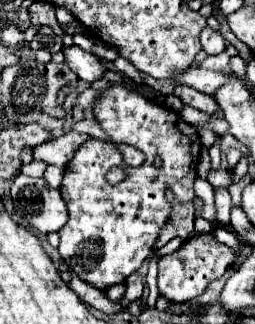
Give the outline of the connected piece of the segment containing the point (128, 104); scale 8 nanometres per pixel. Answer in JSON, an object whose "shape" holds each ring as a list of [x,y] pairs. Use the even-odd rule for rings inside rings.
{"shape":[[[120,84],[100,94],[96,100],[96,118],[114,144],[90,138],[66,166],[58,190],[70,216],[64,230],[58,232],[58,252],[80,280],[104,292],[114,284],[124,284],[152,254],[160,228],[168,220],[164,190],[170,188],[180,202],[194,200],[192,186],[202,146],[198,132],[186,124],[178,112],[158,104],[142,104],[142,94]],[[118,144],[128,144],[144,152],[144,164],[138,168],[126,166]],[[154,156],[162,158],[160,168],[154,166]],[[112,166],[126,170],[126,180],[116,186],[106,182],[106,172]]]}

